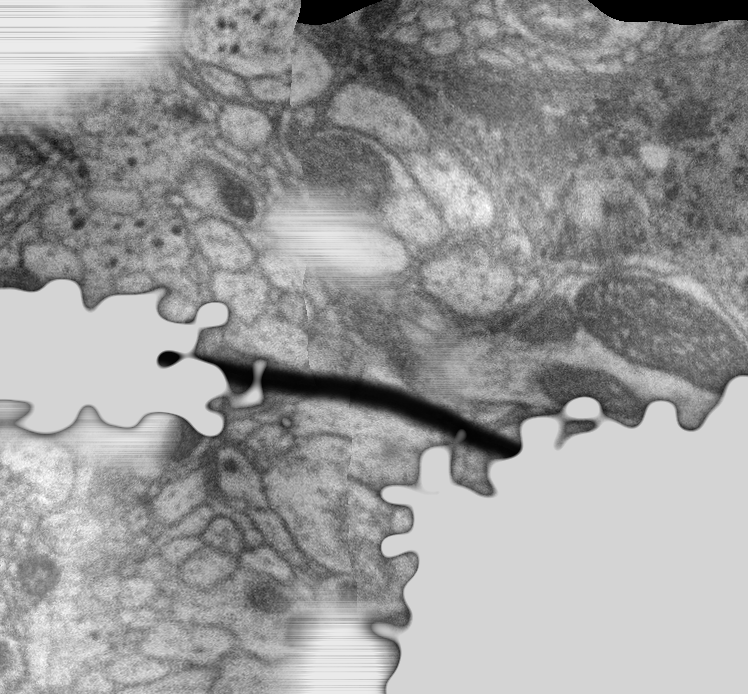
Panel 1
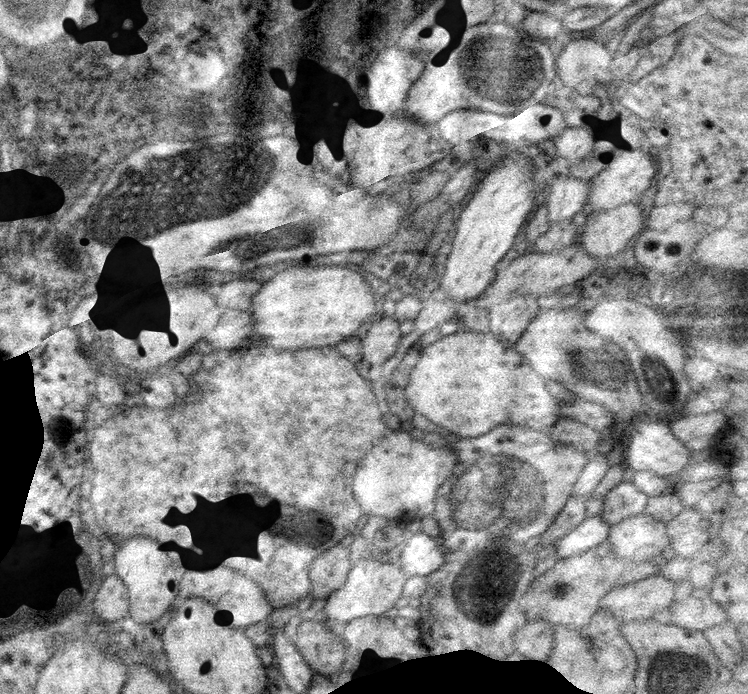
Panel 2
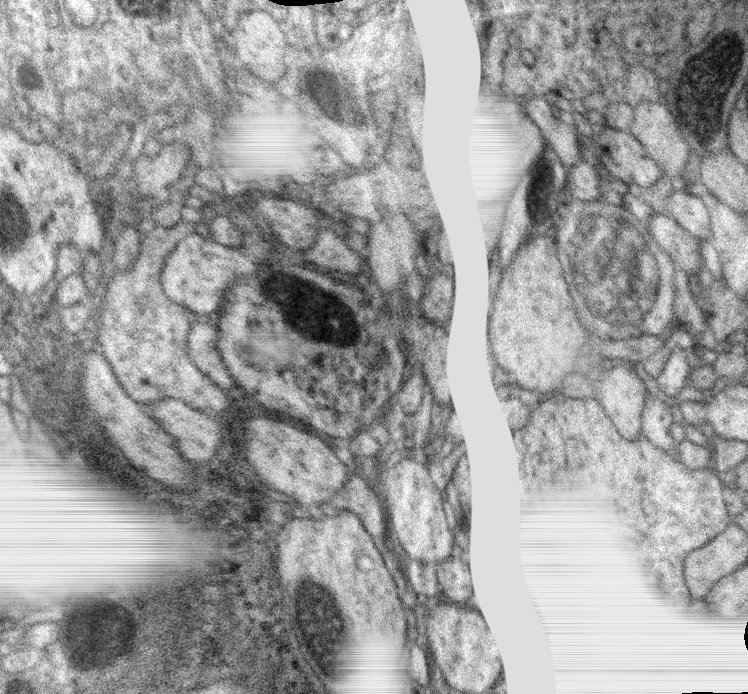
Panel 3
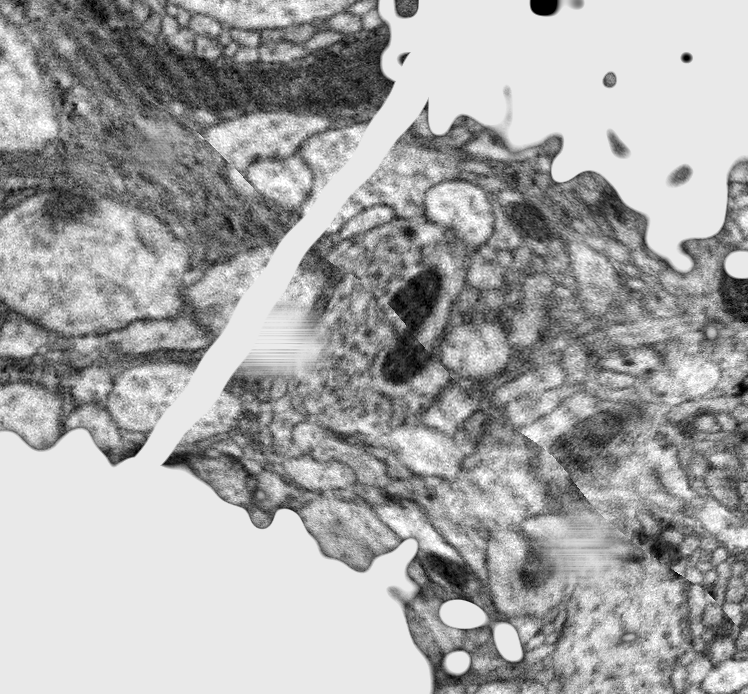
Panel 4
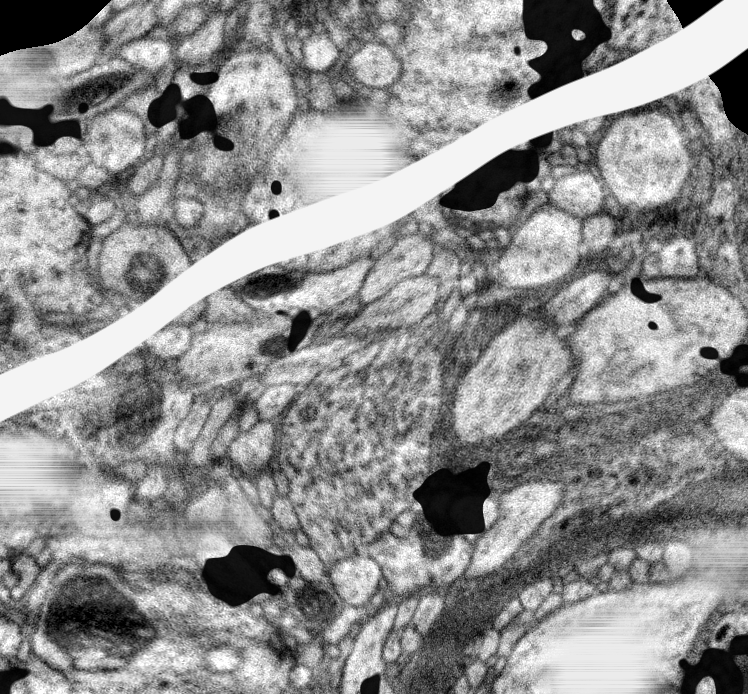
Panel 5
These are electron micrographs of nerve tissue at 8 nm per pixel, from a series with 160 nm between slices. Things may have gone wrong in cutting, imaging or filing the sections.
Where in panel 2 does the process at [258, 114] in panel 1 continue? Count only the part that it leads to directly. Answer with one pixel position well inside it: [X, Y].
[584, 66]

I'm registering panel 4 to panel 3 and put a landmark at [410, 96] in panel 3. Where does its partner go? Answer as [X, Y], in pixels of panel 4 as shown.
[596, 520]

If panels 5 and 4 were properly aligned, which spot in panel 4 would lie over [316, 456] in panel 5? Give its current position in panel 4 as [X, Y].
[409, 313]

